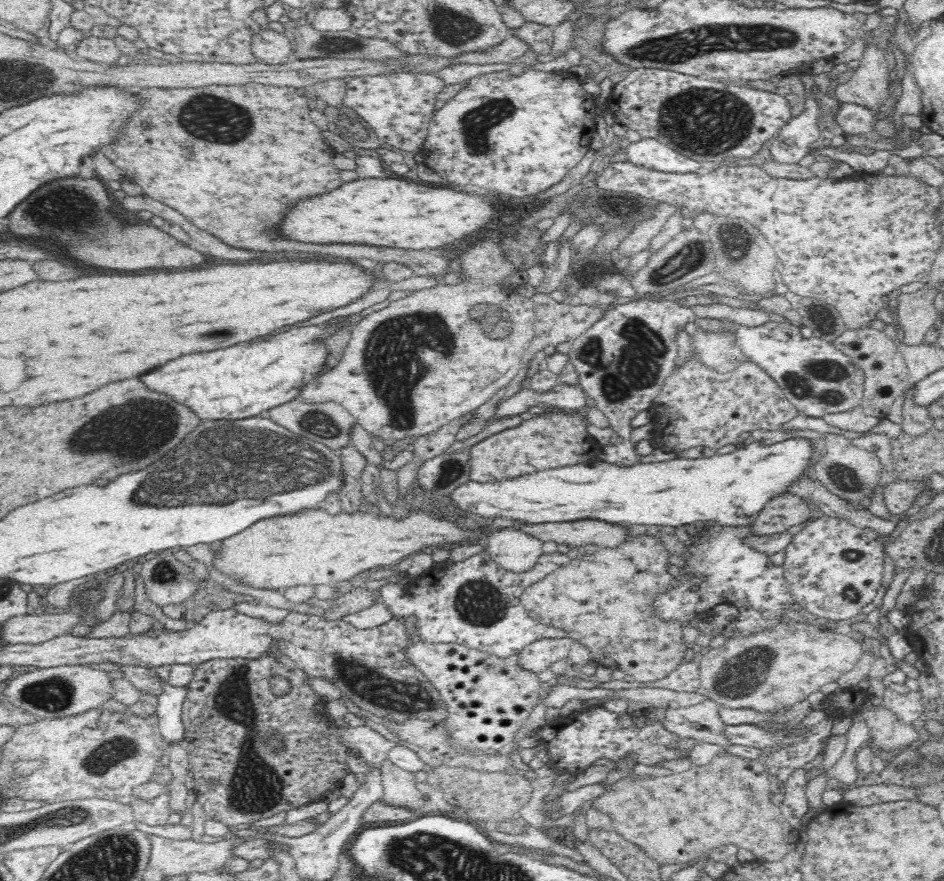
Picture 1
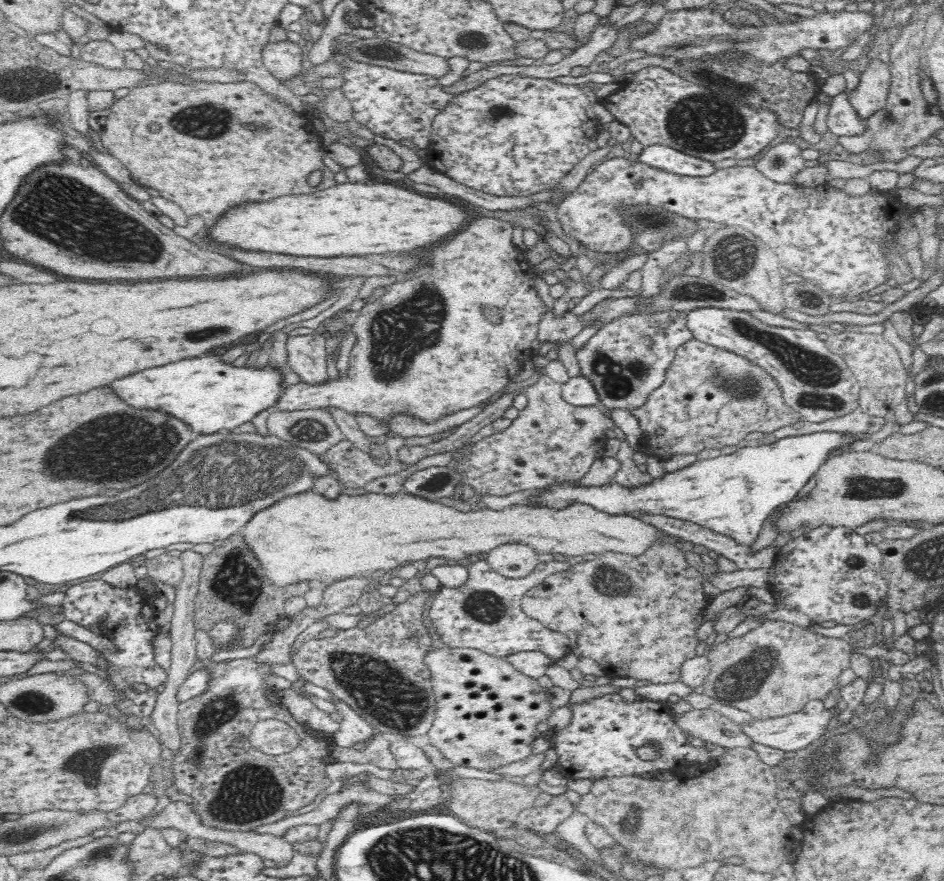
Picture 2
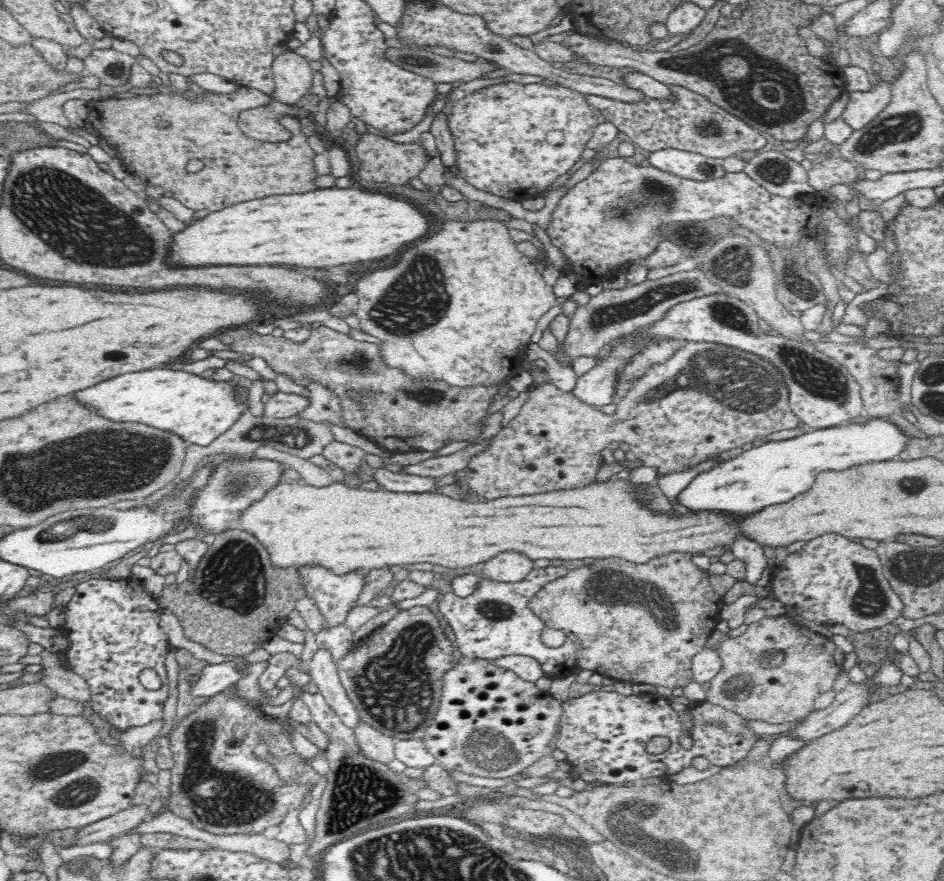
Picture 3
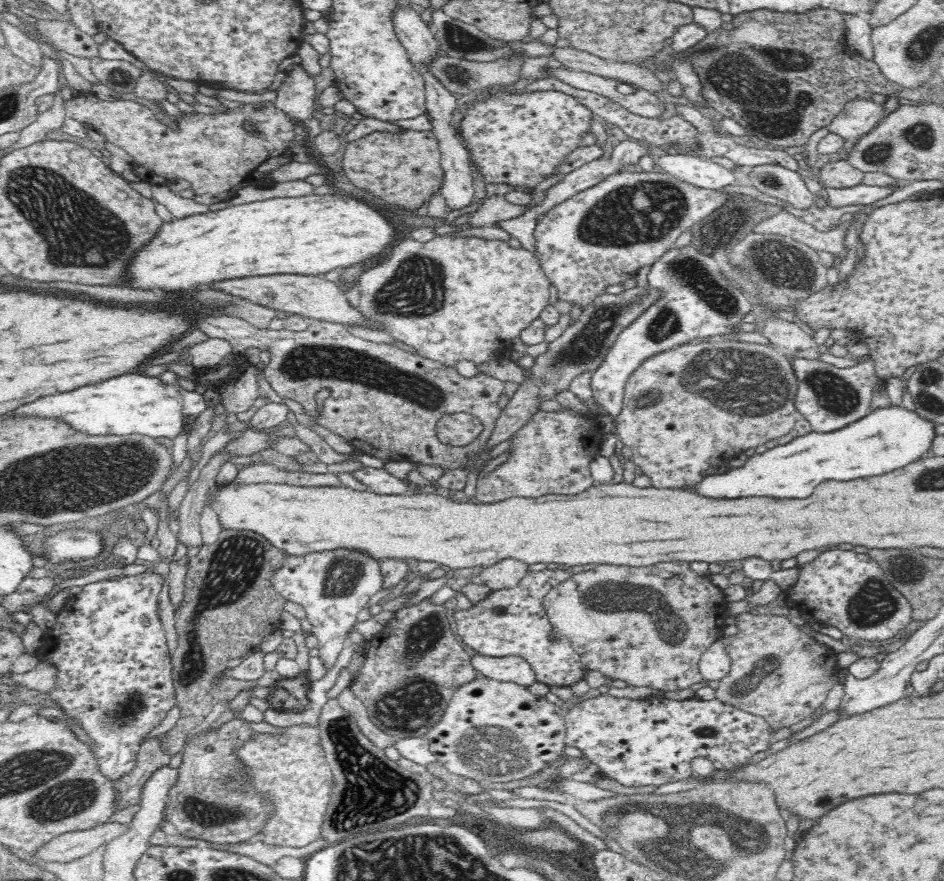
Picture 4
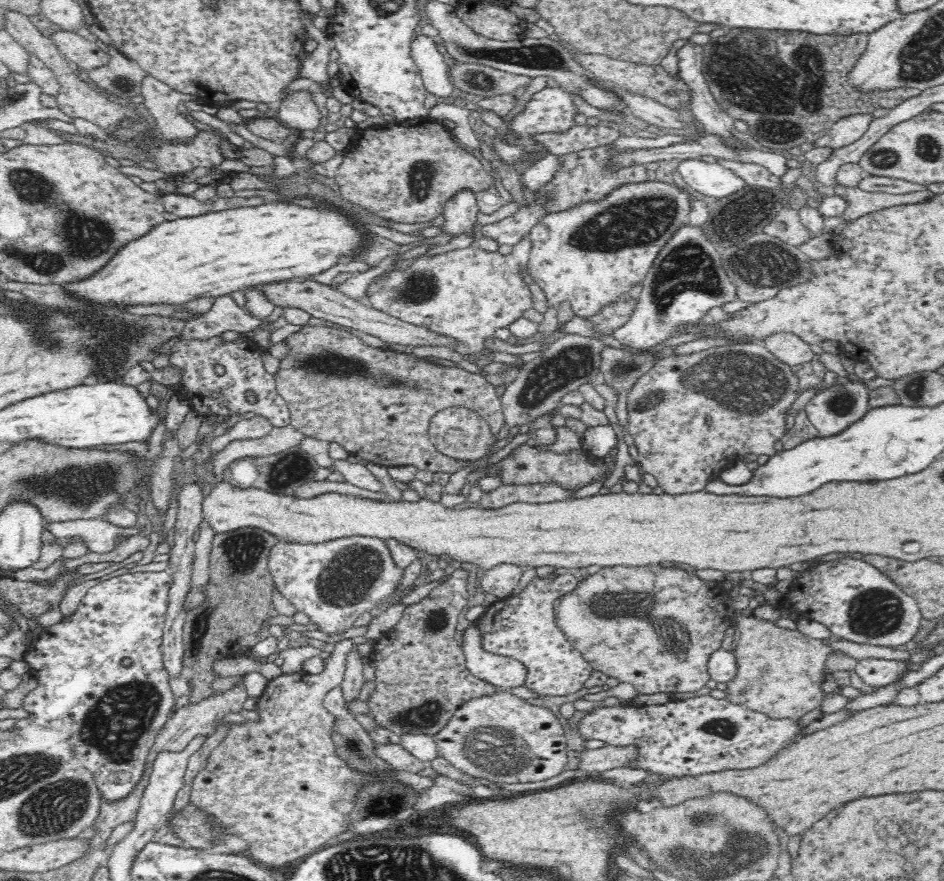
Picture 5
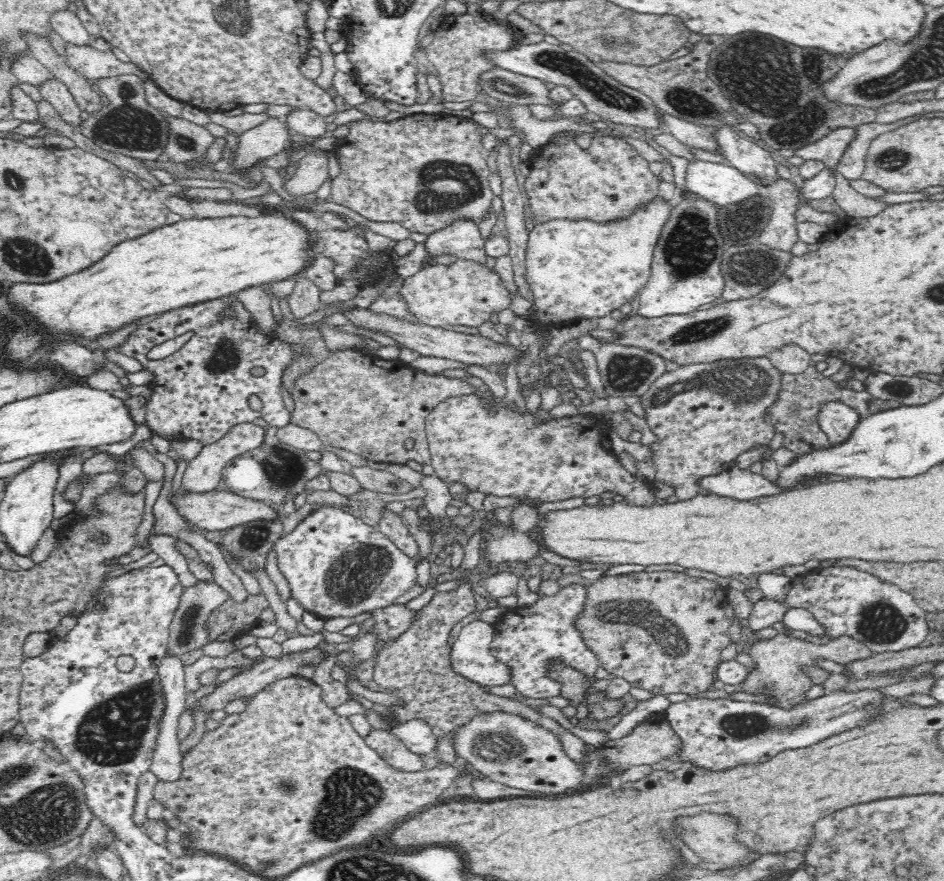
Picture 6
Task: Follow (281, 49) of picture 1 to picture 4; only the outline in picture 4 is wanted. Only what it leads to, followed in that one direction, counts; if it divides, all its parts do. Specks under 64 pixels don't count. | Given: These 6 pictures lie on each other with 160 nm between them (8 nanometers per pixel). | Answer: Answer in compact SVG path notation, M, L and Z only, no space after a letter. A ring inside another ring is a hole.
M291 64L283 71L285 76L276 90L274 104L296 122L312 118L316 81L301 64Z

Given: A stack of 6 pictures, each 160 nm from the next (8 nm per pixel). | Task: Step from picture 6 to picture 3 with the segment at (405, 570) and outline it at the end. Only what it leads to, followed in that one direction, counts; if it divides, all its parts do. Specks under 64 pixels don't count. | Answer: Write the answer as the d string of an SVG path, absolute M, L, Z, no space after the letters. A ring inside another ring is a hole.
M312 565L301 568L299 574L303 576L306 596L316 600L320 612L325 616L326 626L343 625L346 614L354 608L354 600L364 586L362 578L365 572L336 575L320 565ZM318 650L311 661L310 676L318 687L318 693L342 719L346 727L355 730L362 722L355 704L342 687L333 657L328 650Z

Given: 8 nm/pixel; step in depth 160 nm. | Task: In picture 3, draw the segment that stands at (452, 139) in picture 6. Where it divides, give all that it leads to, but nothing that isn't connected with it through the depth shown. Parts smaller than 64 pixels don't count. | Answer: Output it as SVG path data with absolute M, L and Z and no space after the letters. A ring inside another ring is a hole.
M360 135L359 142L354 148L362 168L358 170L360 178L368 182L388 182L388 184L409 184L410 178L418 177L427 165L426 147L423 141L419 144L396 144L392 140L374 135Z

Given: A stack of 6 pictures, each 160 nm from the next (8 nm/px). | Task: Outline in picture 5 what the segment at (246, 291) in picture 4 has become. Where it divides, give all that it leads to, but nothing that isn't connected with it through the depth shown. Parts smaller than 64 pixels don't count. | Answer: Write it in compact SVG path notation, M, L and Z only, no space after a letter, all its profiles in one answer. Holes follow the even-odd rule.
M304 279L304 280L288 280L281 282L272 282L269 284L250 287L250 290L258 290L261 294L272 302L274 306L283 309L288 307L298 308L310 314L311 317L319 318L326 322L333 322L348 329L359 330L366 334L371 334L380 338L386 343L402 344L402 346L422 346L422 344L436 344L436 346L446 346L452 342L450 337L438 335L422 326L412 325L408 322L394 318L384 313L384 311L376 310L370 307L366 302L353 301L352 298L342 294L338 288L331 285L321 284L320 282Z

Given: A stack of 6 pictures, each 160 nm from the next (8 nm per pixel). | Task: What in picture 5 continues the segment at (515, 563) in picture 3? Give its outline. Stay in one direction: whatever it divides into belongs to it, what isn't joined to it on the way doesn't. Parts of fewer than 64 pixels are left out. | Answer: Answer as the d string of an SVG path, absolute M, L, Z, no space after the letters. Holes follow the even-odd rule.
M498 564L481 571L478 579L487 593L499 598L506 597L518 586L523 570L516 564Z

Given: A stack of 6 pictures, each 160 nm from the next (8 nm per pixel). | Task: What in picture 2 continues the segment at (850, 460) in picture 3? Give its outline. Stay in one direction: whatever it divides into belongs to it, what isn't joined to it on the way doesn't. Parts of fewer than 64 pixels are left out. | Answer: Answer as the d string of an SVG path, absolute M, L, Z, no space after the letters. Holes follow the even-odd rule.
M819 432L803 436L778 439L774 444L747 443L740 450L725 452L715 458L694 461L676 472L666 472L664 478L652 480L646 486L624 488L615 480L600 486L580 485L578 480L558 480L532 496L530 504L562 510L574 502L594 506L606 514L664 514L670 518L690 520L720 534L731 536L738 542L752 544L766 516L780 504L791 502L804 488L806 480L826 462L830 450L852 444L854 438L840 433Z

